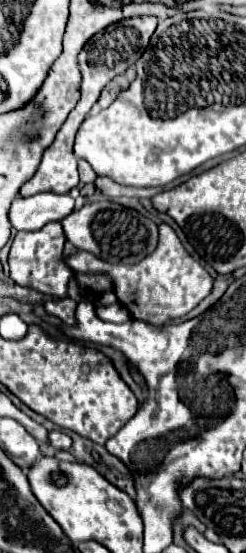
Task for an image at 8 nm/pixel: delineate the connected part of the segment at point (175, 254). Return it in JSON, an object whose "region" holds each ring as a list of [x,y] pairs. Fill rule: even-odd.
{"region":[[[160,225],[160,241],[158,241],[156,251],[146,255],[140,263],[106,263],[94,257],[92,253],[78,251],[76,255],[66,259],[66,265],[78,273],[80,271],[110,273],[114,279],[112,291],[118,295],[118,301],[130,311],[134,319],[154,323],[154,325],[164,325],[168,321],[184,317],[212,291],[212,277],[198,261],[192,259],[192,255],[184,249],[182,241],[178,239],[176,231],[170,225]]]}

